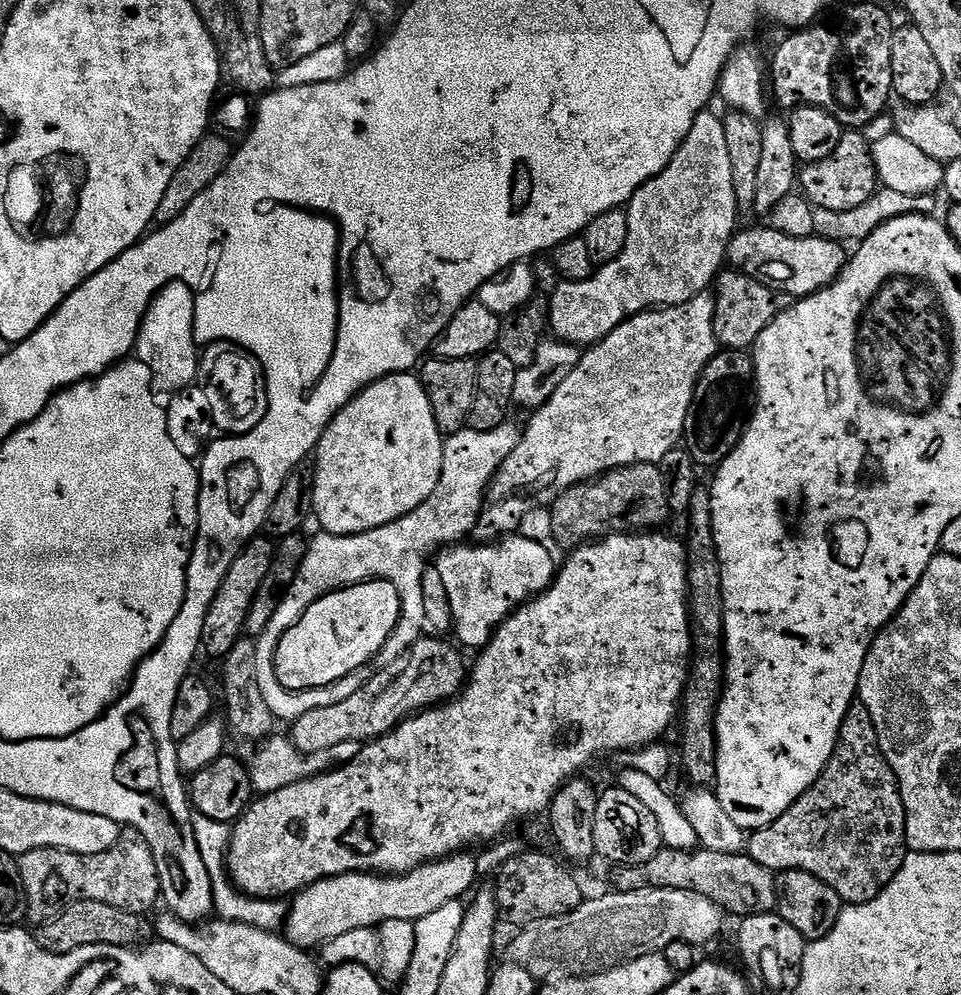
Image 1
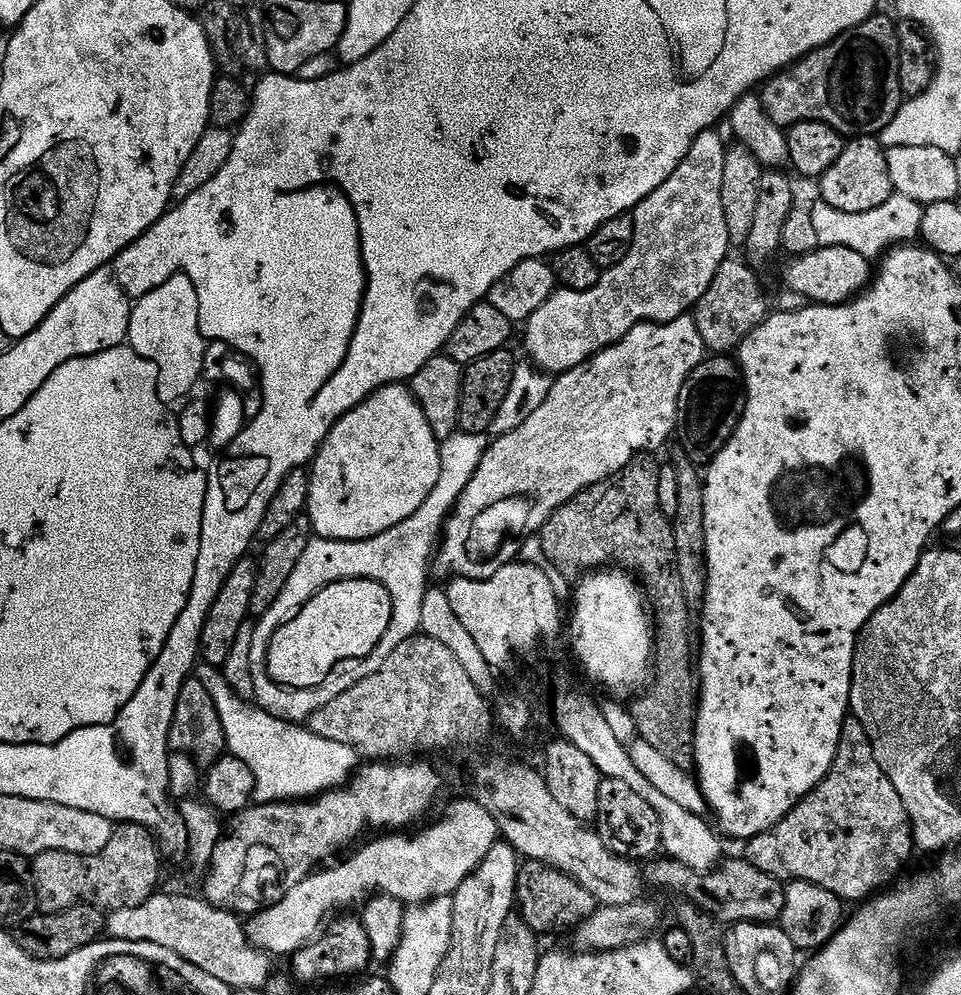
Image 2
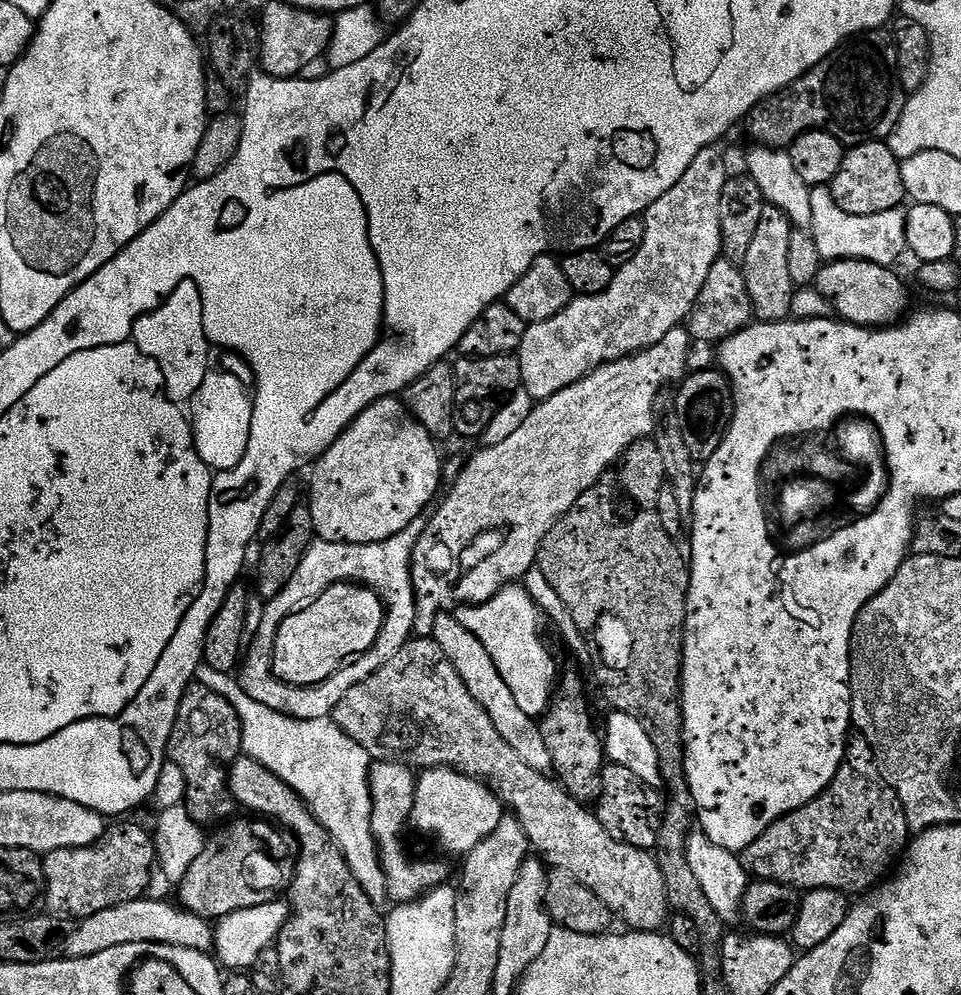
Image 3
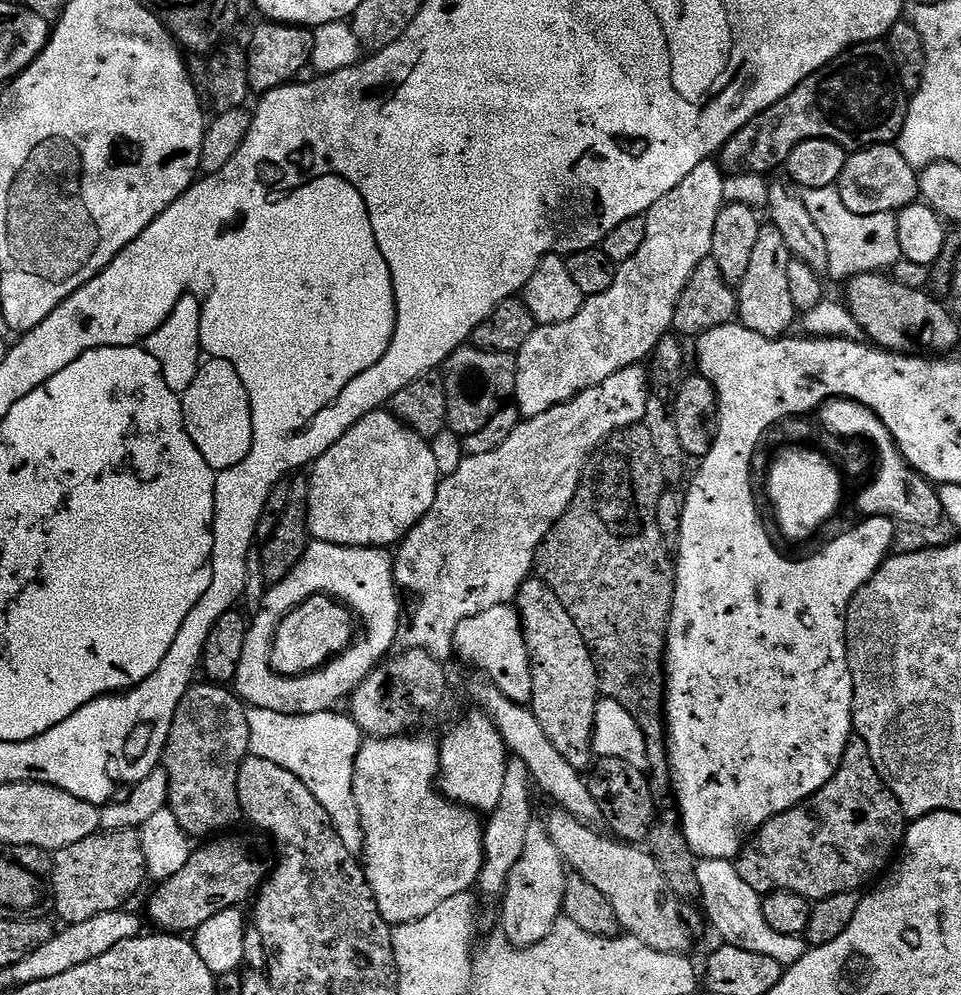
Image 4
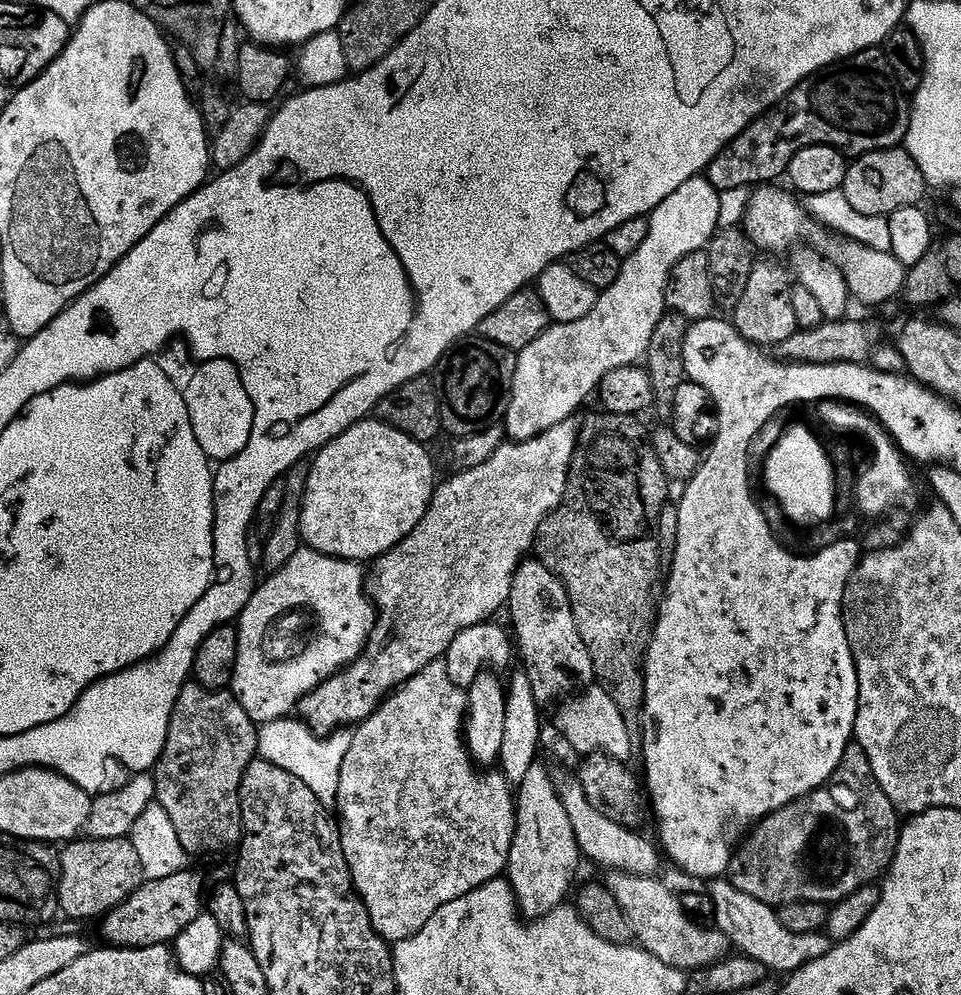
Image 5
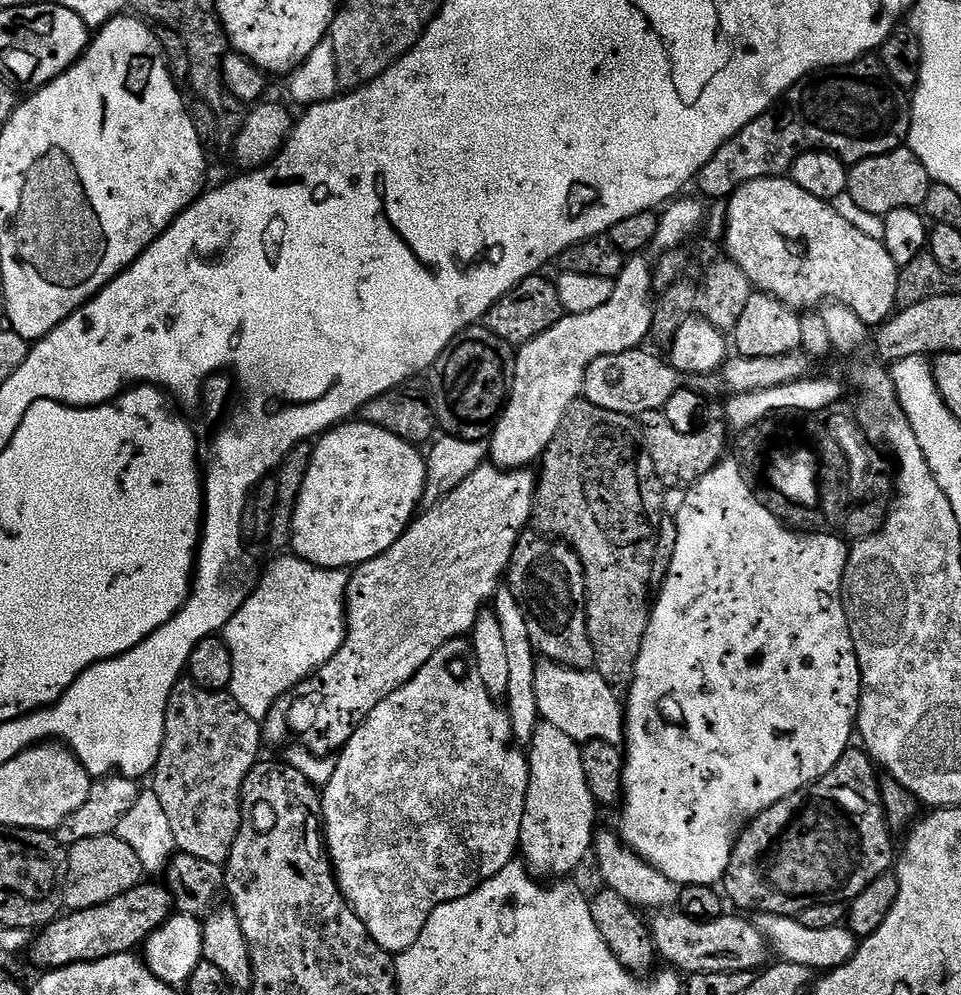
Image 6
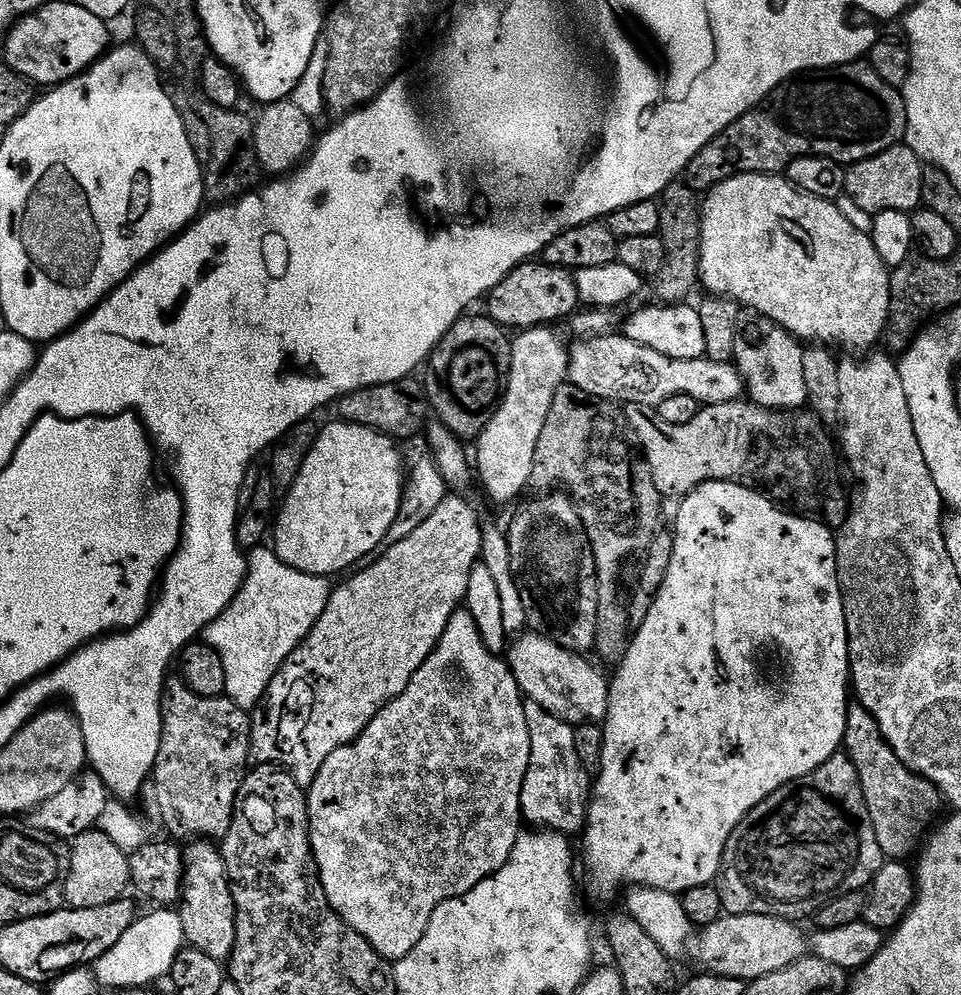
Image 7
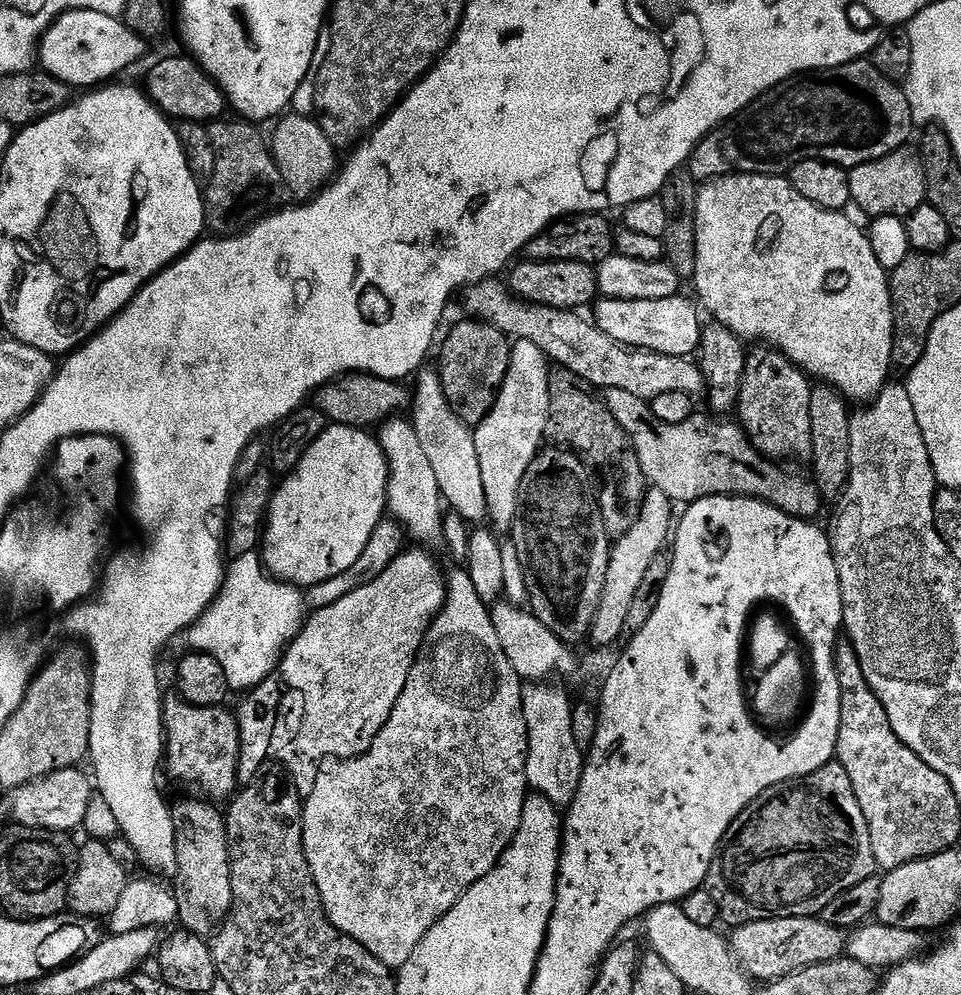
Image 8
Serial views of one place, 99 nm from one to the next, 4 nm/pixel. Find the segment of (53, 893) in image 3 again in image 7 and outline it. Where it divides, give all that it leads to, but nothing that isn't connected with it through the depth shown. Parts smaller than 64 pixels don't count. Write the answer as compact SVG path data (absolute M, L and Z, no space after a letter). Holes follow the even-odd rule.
M99 830L83 832L71 841L72 857L70 858L70 874L66 878L64 903L69 908L93 908L106 906L110 902L121 899L124 891L131 885L131 862L129 853L118 850L106 834Z

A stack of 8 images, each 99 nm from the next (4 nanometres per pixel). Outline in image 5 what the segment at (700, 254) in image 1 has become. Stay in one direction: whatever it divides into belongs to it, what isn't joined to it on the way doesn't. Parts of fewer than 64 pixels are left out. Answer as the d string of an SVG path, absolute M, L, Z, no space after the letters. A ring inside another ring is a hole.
M703 175L690 178L670 194L648 216L650 234L646 234L646 242L634 250L620 265L618 282L614 286L603 289L599 293L594 310L586 314L586 318L578 318L578 322L565 324L553 323L530 346L526 346L516 356L516 373L512 383L512 399L508 402L506 417L506 436L509 441L529 440L541 436L546 430L560 424L564 420L573 419L576 411L588 400L588 395L599 389L602 378L615 368L631 368L643 361L648 355L650 338L658 322L666 314L664 295L668 289L668 279L672 268L682 262L686 254L694 254L707 249L709 240L719 229L720 192Z

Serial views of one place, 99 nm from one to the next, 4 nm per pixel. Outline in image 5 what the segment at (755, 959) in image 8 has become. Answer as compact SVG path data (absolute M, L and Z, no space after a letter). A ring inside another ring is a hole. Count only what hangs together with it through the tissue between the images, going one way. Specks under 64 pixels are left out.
M609 871L607 876L608 889L614 894L618 906L622 906L639 947L654 954L654 958L666 962L666 966L695 970L716 964L729 955L728 935L715 927L693 920L680 905L680 896L672 893L660 878L614 871Z

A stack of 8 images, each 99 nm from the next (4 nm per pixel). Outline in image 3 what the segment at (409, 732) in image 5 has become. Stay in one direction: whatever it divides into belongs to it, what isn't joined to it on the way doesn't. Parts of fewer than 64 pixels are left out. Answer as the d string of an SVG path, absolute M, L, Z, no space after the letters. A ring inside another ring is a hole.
M403 762L373 763L368 775L369 792L372 795L372 829L376 847L380 849L380 865L388 879L388 895L396 904L409 904L411 900L418 900L425 892L440 887L449 879L446 865L411 860L404 853L404 840L400 835L404 827L407 829L410 824L416 781L413 769Z

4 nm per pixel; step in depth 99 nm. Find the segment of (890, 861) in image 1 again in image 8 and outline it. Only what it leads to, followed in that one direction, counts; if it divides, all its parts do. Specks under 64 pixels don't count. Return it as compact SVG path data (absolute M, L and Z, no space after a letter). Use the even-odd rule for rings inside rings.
M829 762L810 774L770 786L734 818L712 860L706 887L718 902L720 920L739 926L770 918L816 916L842 890L866 882L877 872L870 826L858 806L850 774L838 762Z

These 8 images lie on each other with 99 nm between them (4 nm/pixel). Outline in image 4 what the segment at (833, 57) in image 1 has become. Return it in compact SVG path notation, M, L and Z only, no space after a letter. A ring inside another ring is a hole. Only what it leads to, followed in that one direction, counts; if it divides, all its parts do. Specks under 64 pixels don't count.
M887 43L853 44L822 70L810 74L786 98L774 102L762 114L750 118L718 153L718 163L728 176L767 174L787 165L794 146L822 138L849 150L896 144L910 100L900 80Z

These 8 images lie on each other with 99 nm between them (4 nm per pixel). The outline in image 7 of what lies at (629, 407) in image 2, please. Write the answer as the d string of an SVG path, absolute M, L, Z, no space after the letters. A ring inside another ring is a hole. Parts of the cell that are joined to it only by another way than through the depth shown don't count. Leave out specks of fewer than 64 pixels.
M449 494L442 502L442 506L438 506L438 510L434 510L434 514L430 514L430 518L426 518L426 522L422 522L422 526L418 526L418 530L414 530L414 534L410 534L410 538L402 538L402 542L389 545L380 560L373 559L371 561L373 564L369 568L361 567L359 571L352 574L357 574L357 576L349 575L347 577L349 580L345 584L340 584L337 588L335 585L331 589L322 618L318 618L318 622L312 627L307 638L292 651L292 656L288 659L287 664L270 682L268 693L251 713L252 760L256 764L275 764L288 769L301 788L307 790L314 782L318 770L322 770L322 762L326 762L326 758L333 756L342 746L352 744L368 729L368 723L382 711L386 704L404 693L410 678L414 678L414 674L418 674L422 662L426 662L426 658L430 658L430 654L438 646L452 615L461 611L462 605L467 601L470 574L482 560L480 551L484 541L484 528L482 523L480 524L480 516L476 513L475 506L467 504L460 496L463 495Z

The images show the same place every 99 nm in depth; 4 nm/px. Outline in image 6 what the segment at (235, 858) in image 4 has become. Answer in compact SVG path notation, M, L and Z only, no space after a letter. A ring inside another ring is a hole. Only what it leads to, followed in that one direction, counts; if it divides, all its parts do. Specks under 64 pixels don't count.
M141 882L126 890L126 894L110 898L110 902L102 902L102 906L61 915L33 939L30 945L33 962L41 964L41 969L51 970L112 955L135 953L150 934L154 934L154 930L162 927L173 915L172 895L167 887L159 886Z

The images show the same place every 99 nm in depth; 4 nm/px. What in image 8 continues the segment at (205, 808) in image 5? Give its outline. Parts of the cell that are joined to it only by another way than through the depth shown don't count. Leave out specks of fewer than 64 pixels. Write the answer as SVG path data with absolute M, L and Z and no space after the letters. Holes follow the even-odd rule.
M179 694L171 695L165 695L162 700L166 772L168 768L169 774L178 783L193 788L197 797L209 802L227 801L237 791L236 779L242 773L239 719L233 713L231 716L227 707L194 706L183 700Z

